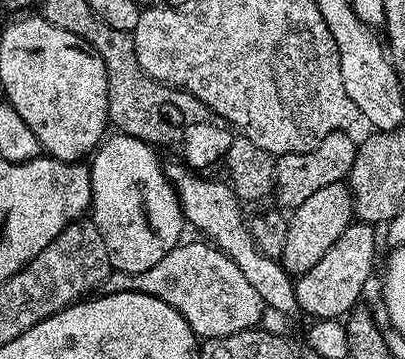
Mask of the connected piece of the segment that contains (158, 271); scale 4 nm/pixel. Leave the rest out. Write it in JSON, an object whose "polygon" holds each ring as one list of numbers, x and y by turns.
{"polygon":[[186,240,178,243,155,267,142,273,119,273,113,271,104,281,105,293,146,293,155,299,163,299,191,327,198,338,208,339,238,333,244,329,254,328,260,322,263,304,258,292,247,283,246,276,239,267,221,252,215,244]]}

